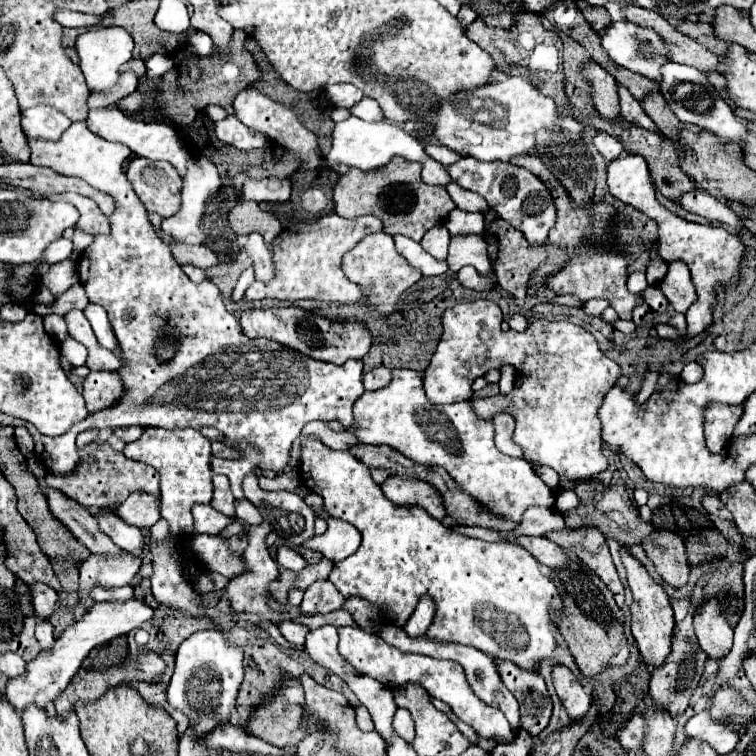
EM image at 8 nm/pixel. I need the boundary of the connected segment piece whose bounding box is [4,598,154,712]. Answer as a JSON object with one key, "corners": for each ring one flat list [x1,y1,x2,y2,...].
{"corners":[[132,598,128,602,94,602,94,606,84,614,84,618,80,622,76,622,74,626,66,628,64,634,54,642,54,648,48,652,40,652,38,658,34,658,32,662,28,662,24,676,8,680,6,684,6,700,14,706,16,712,22,712,26,706,36,704,42,706,42,710,46,710,48,704,54,704,56,698,66,690,66,686,70,684,70,680,76,676,76,672,82,666,82,660,88,656,88,652,100,644,110,642,116,636,124,636,130,630,140,628,144,622,148,622,152,618,152,608,146,606,144,602]]}

